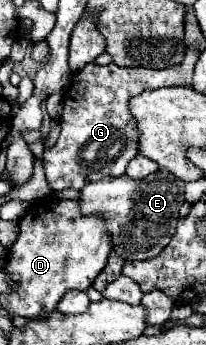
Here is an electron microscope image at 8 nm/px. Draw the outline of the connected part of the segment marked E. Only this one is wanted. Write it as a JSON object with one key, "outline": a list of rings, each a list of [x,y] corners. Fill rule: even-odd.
{"outline":[[[156,171],[140,181],[128,175],[106,177],[82,187],[78,203],[84,215],[98,215],[106,221],[114,253],[126,261],[146,261],[154,259],[174,237],[178,211],[184,203],[184,181],[168,171]]]}

